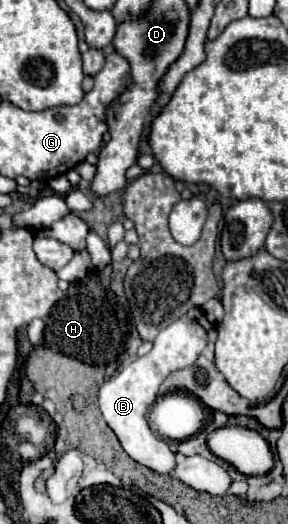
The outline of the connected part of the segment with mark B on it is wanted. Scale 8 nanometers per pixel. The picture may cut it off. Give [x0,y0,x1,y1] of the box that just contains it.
[99,308,213,474]

